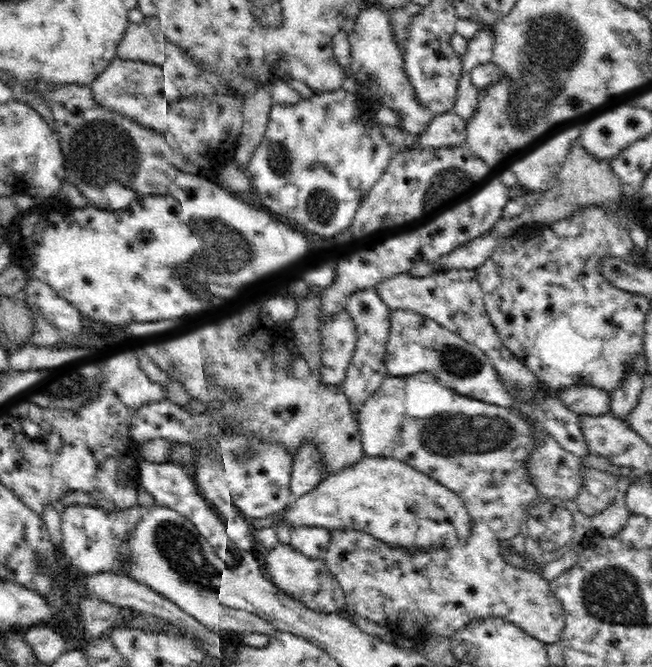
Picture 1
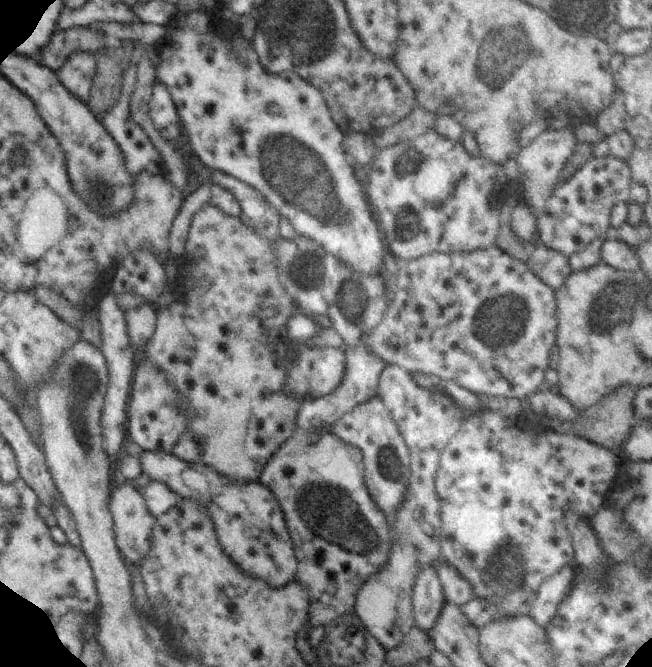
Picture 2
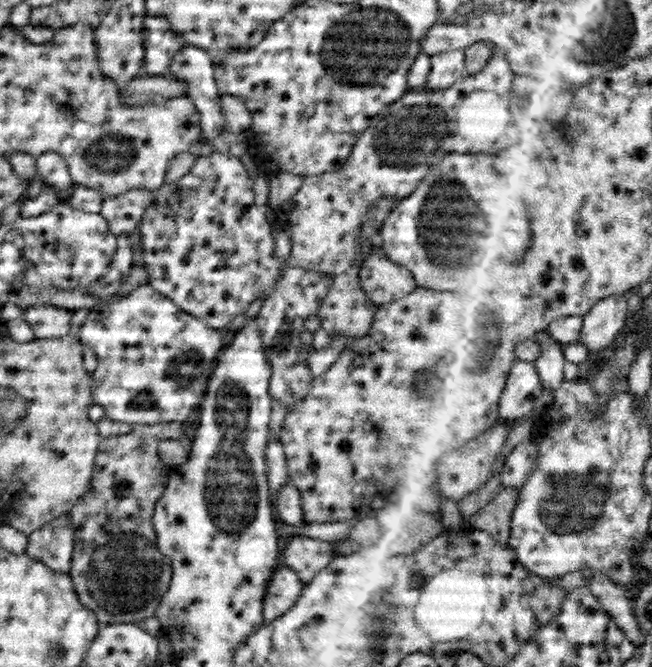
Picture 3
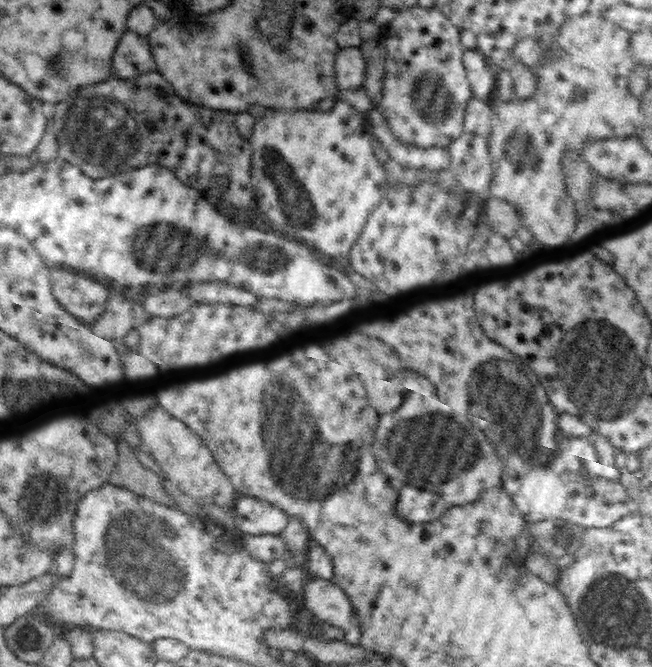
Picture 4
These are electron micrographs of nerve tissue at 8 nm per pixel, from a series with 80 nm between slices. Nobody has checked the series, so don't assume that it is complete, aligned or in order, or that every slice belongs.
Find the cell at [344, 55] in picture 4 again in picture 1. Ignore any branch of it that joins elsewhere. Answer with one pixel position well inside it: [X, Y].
[378, 60]

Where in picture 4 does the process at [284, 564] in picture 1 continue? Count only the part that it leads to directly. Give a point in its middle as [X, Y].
[327, 600]

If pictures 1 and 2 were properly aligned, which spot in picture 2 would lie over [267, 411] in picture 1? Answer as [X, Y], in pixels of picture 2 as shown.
[217, 374]

